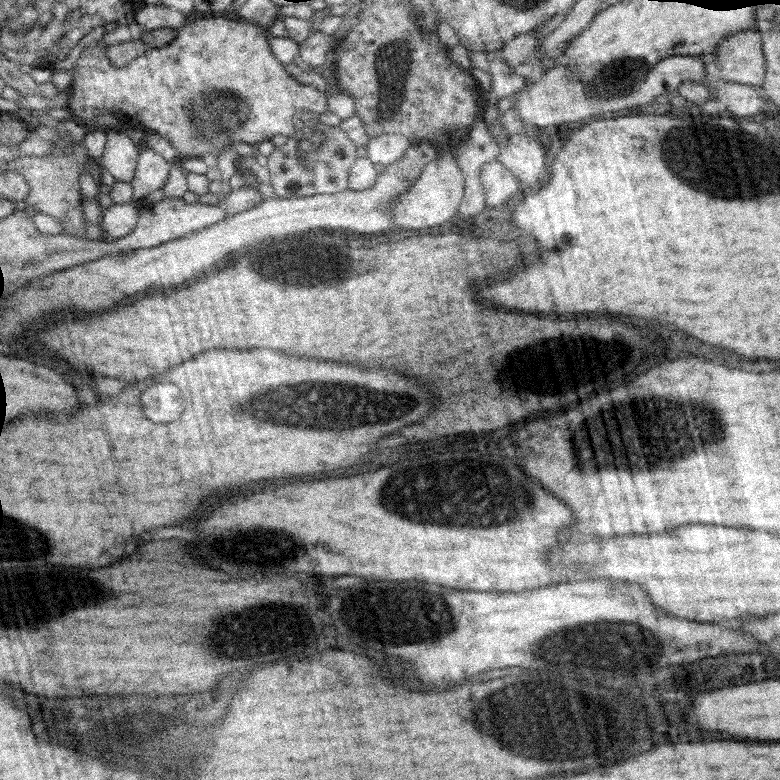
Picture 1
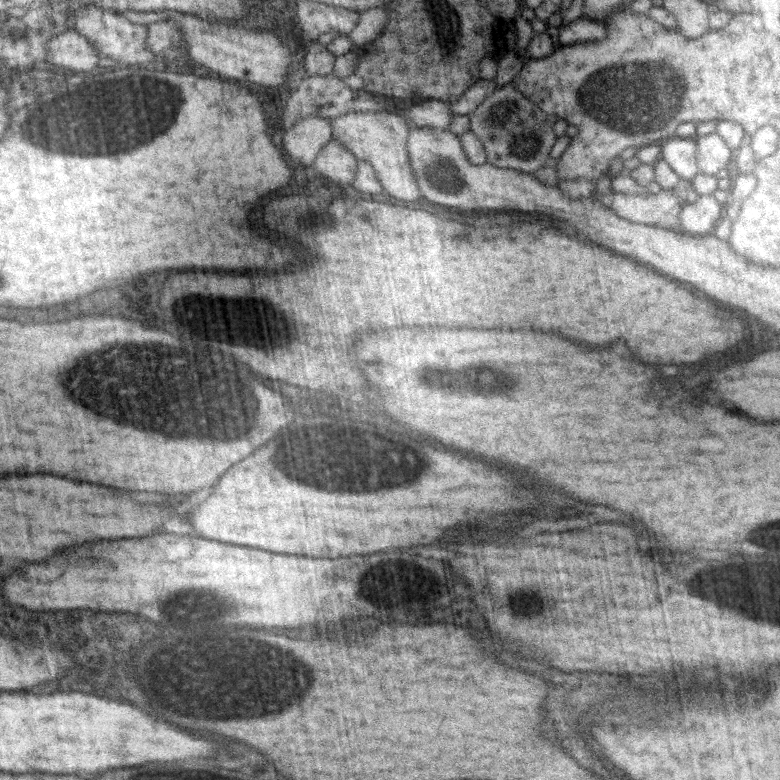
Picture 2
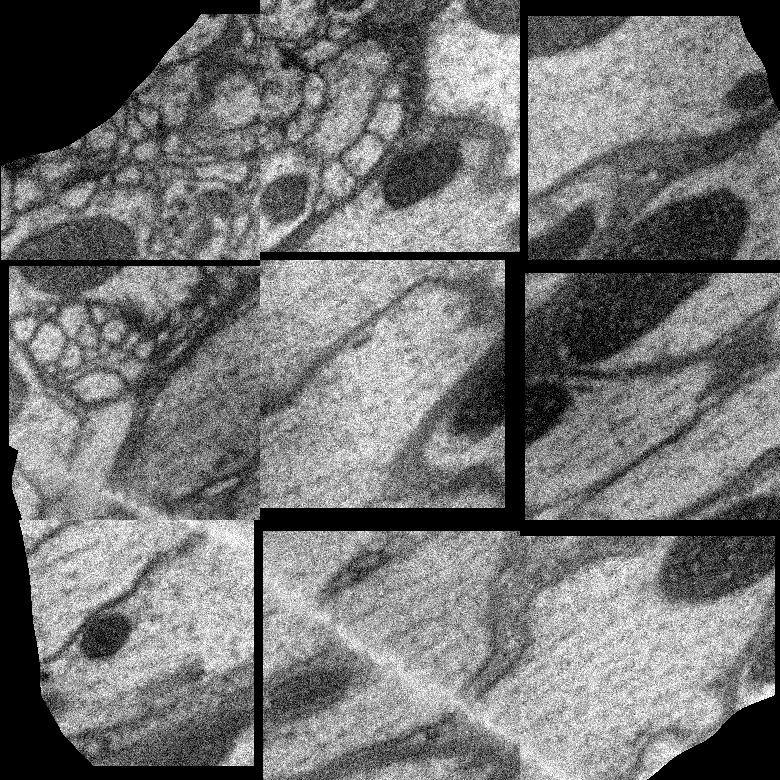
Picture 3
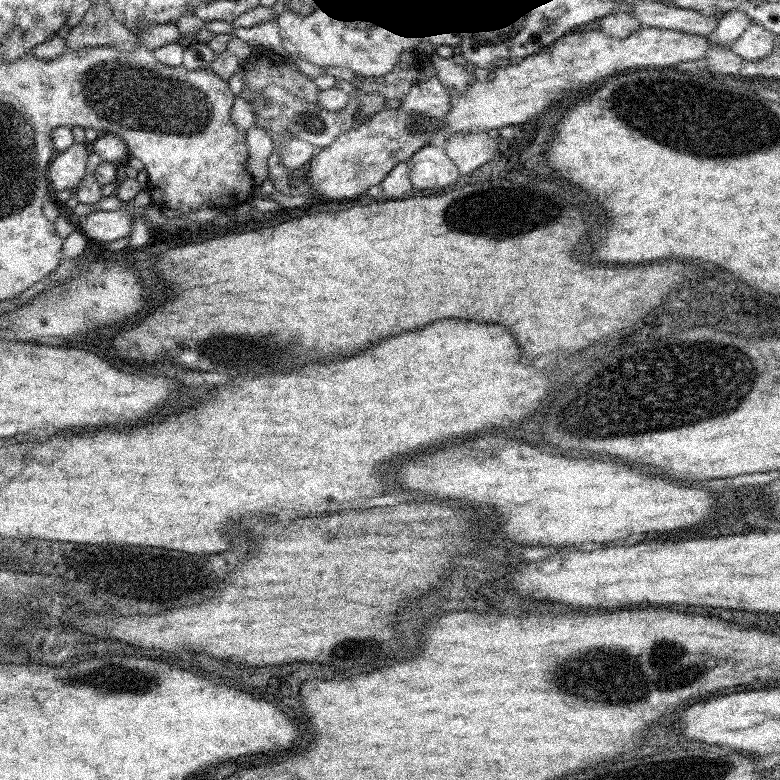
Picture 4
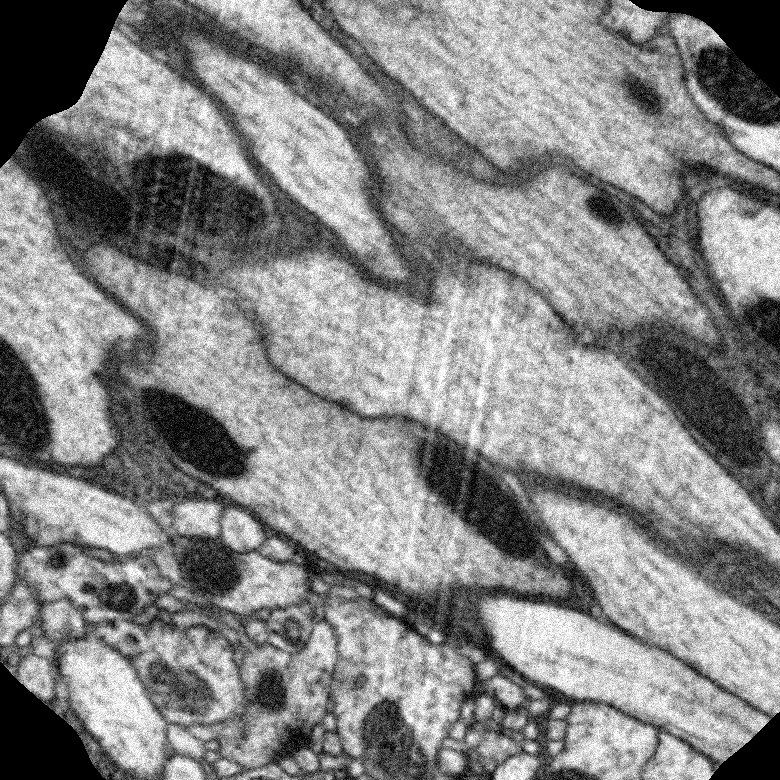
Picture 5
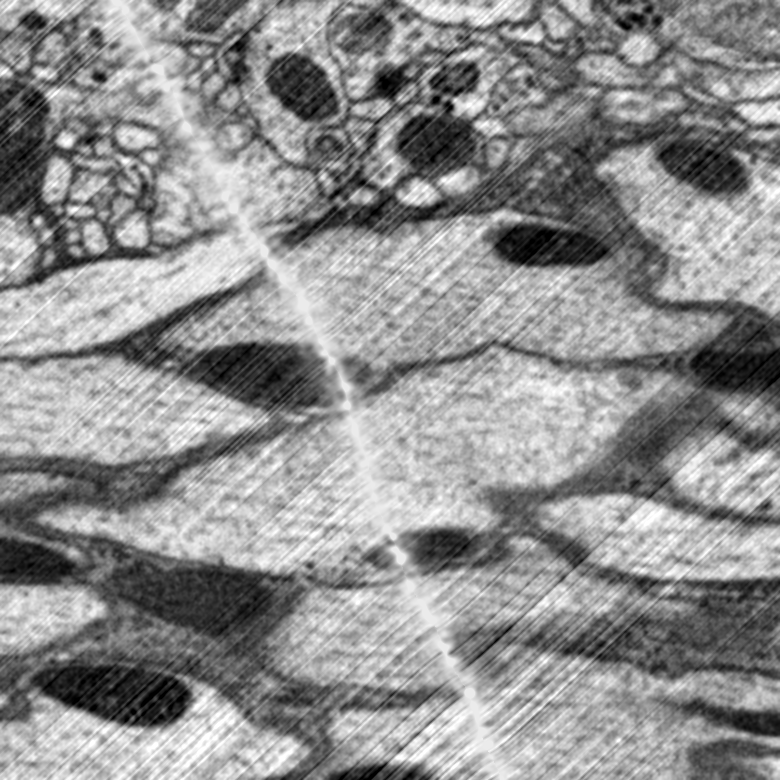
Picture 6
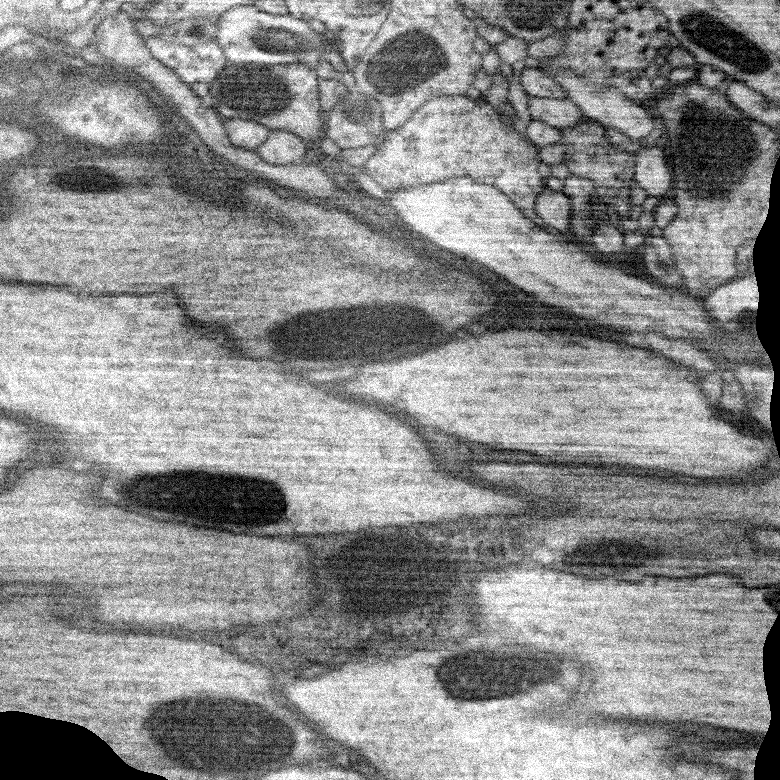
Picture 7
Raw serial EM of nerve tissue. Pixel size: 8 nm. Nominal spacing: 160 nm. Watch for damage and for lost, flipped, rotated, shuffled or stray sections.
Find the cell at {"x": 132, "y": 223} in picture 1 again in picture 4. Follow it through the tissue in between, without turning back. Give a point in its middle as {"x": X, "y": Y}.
{"x": 101, "y": 226}

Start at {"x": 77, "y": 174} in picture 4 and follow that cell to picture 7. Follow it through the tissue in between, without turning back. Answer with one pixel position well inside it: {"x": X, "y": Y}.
{"x": 651, "y": 172}

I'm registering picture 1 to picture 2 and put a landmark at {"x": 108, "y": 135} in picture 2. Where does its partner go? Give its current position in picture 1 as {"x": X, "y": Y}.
{"x": 729, "y": 181}

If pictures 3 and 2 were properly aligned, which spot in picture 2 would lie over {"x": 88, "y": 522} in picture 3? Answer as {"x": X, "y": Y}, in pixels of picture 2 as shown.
{"x": 767, "y": 349}

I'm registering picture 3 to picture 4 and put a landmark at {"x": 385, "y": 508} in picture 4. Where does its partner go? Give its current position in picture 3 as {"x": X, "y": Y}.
{"x": 469, "y": 471}

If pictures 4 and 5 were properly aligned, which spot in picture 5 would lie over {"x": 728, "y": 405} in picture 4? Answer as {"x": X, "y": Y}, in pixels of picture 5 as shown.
{"x": 174, "y": 156}

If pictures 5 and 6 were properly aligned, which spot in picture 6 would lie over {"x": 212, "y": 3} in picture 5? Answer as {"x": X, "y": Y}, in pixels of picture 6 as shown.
{"x": 755, "y": 601}

